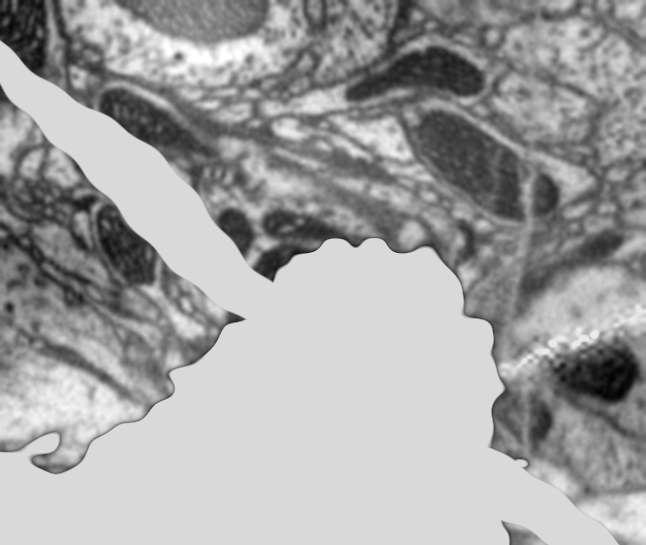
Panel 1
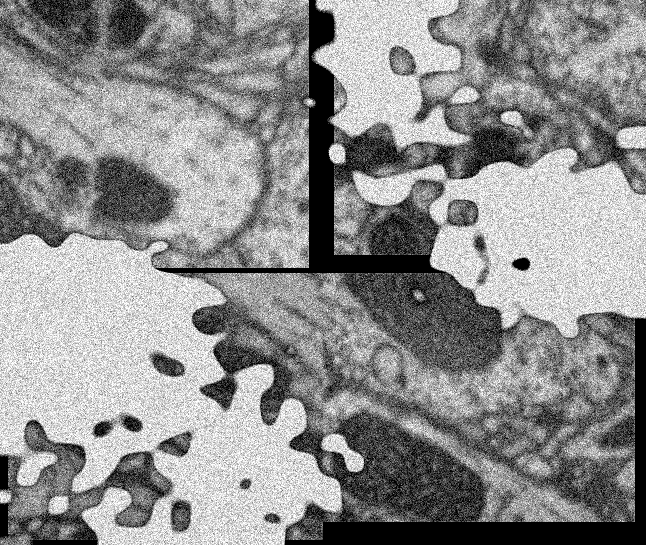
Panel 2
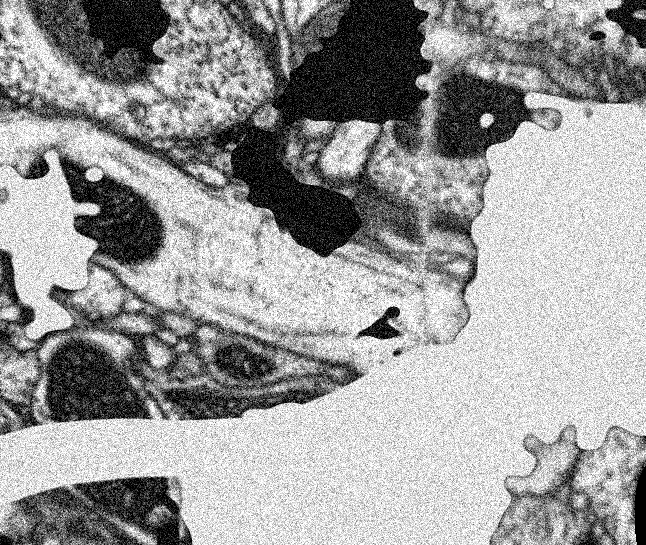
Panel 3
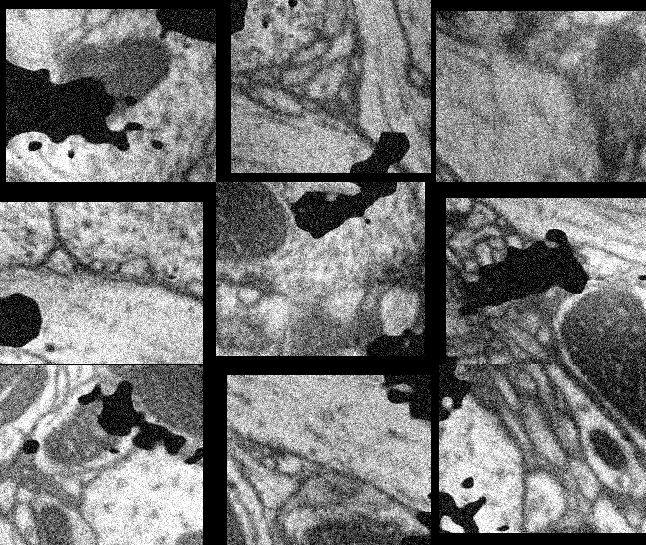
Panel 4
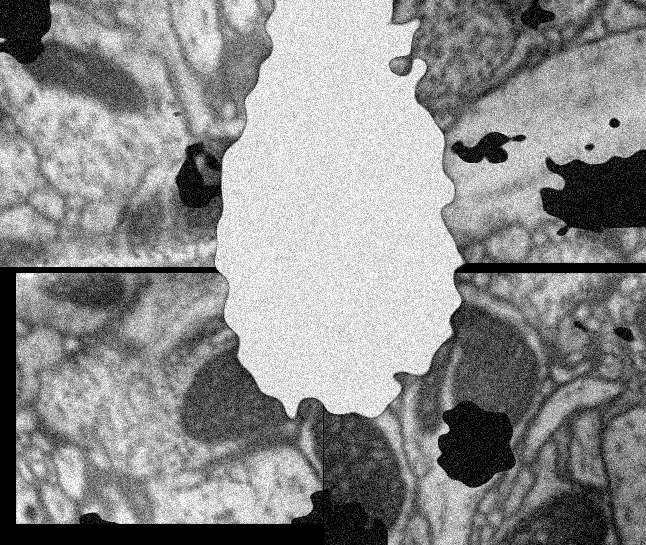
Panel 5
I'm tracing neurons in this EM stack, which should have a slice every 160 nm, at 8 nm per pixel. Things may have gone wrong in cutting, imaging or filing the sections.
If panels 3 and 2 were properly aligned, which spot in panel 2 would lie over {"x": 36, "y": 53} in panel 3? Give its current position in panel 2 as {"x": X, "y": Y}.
{"x": 380, "y": 321}

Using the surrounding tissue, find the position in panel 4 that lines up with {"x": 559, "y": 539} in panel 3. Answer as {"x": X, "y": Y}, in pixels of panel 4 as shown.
{"x": 409, "y": 253}

